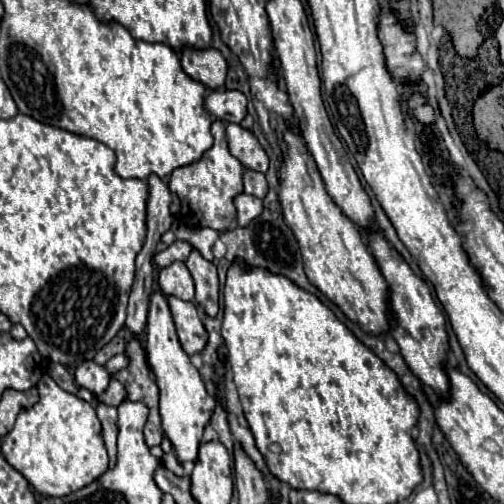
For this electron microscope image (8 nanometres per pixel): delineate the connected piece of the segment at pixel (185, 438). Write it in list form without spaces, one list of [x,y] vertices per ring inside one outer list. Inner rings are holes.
[[[155,291],[149,301],[145,351],[147,351],[147,363],[153,369],[155,381],[159,387],[159,413],[161,413],[163,433],[171,441],[179,463],[185,463],[185,461],[195,463],[199,439],[201,439],[203,429],[209,423],[209,417],[215,409],[215,399],[205,391],[205,383],[203,383],[199,371],[191,365],[189,355],[181,349],[171,311],[169,311],[165,295],[161,291]]]

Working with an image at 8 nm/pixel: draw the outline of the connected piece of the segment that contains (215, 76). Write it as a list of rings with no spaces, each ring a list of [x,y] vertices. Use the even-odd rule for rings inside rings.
[[[183,47],[181,49],[181,65],[183,71],[193,77],[195,81],[201,81],[209,89],[221,89],[227,75],[227,63],[221,51],[209,47],[209,49],[193,49]]]

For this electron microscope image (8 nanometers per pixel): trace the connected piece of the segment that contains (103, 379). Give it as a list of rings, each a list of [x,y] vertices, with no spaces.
[[[83,361],[75,369],[75,381],[79,383],[79,387],[85,387],[85,389],[93,391],[95,395],[101,395],[107,389],[109,379],[111,379],[111,375],[107,373],[107,369],[97,365],[95,361]]]

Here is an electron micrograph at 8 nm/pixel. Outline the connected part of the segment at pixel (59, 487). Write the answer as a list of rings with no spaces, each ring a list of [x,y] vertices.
[[[49,375],[41,377],[37,389],[39,401],[19,413],[13,429],[1,439],[1,453],[37,493],[63,497],[93,483],[107,471],[101,423],[91,403],[63,391]]]

